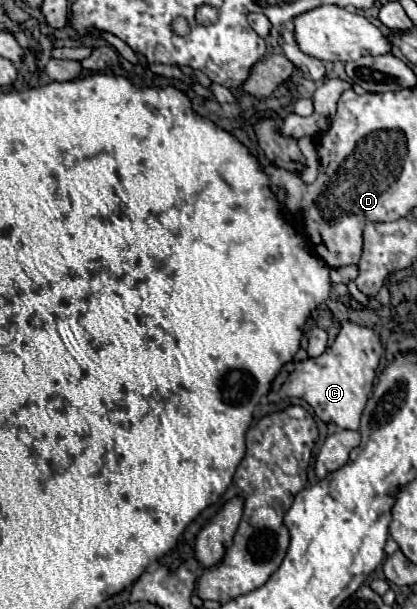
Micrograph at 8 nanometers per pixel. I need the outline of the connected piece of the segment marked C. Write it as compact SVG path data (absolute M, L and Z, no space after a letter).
M347 320L341 324L341 330L333 344L321 356L307 358L301 362L289 362L283 368L289 372L279 392L283 390L285 396L303 398L323 422L333 422L339 428L357 430L361 412L371 394L381 352L383 352L381 342L373 330Z

